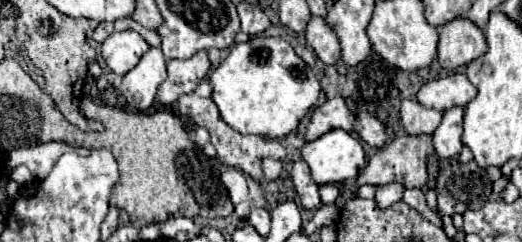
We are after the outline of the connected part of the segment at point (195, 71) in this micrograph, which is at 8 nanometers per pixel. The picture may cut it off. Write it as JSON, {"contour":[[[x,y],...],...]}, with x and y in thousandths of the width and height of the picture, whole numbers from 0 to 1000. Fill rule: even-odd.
{"contour":[[[391,207],[375,215],[360,248],[326,248],[322,322],[303,355],[299,421],[310,438],[330,438],[345,397],[375,372],[383,331],[398,306],[402,248]]]}

